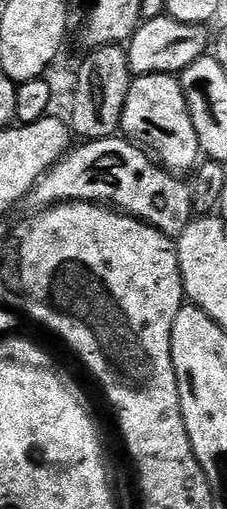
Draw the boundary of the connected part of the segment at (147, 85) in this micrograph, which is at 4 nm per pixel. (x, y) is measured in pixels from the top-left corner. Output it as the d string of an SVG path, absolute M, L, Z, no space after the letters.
M170 73L136 76L129 87L129 99L125 99L121 133L127 140L150 151L172 171L194 170L200 164L199 136L193 131L193 119L178 76Z

